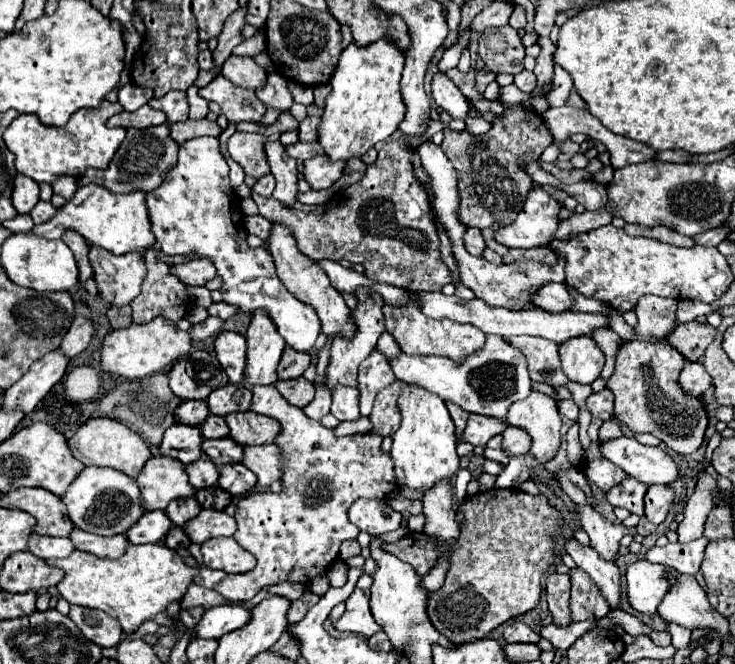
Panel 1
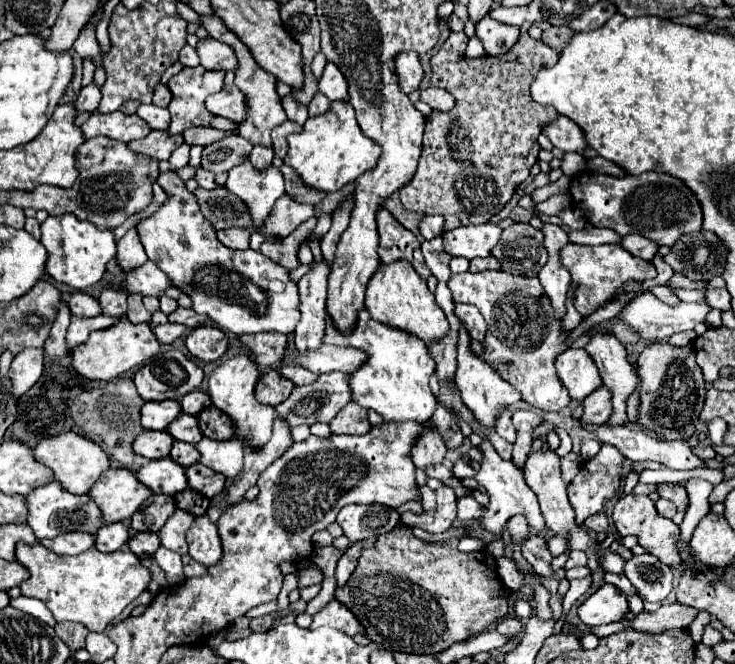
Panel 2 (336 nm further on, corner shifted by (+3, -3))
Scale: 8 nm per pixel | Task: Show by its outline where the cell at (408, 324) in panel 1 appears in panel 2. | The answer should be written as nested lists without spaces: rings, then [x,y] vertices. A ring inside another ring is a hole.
[[[394,262],[380,266],[380,270],[368,282],[366,310],[376,322],[414,334],[422,338],[426,346],[432,346],[434,342],[444,340],[450,334],[450,324],[446,320],[444,310],[436,304],[436,298],[428,290],[426,280],[418,276],[418,272],[414,270],[414,266],[410,266],[410,262]]]

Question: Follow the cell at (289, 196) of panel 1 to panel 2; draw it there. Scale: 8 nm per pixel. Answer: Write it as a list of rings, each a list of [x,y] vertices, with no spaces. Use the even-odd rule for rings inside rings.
[[[202,16],[202,26],[208,30],[208,34],[210,34],[212,38],[216,38],[216,40],[220,40],[220,42],[232,46],[234,52],[236,52],[238,70],[236,70],[236,80],[234,80],[234,84],[236,84],[236,86],[246,94],[246,98],[248,98],[248,116],[246,116],[246,120],[238,126],[238,134],[240,134],[242,138],[246,138],[248,142],[252,142],[254,146],[272,146],[272,140],[270,140],[272,128],[288,120],[288,118],[286,118],[286,112],[284,112],[284,108],[282,108],[280,96],[276,94],[276,78],[256,64],[256,60],[254,60],[254,56],[250,54],[250,50],[242,44],[242,40],[240,40],[234,32],[230,32],[230,30],[224,26],[224,22],[222,22],[220,18],[216,18],[216,16],[212,16],[212,18]]]

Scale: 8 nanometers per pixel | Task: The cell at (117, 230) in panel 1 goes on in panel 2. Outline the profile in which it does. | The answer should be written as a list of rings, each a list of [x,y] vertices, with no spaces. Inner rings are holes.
[[[62,214],[62,216],[48,216],[42,224],[42,236],[40,242],[48,248],[50,262],[48,262],[48,274],[64,282],[76,290],[86,290],[88,286],[96,284],[106,264],[116,256],[116,238],[114,230],[100,230],[88,220],[78,220],[74,214]]]

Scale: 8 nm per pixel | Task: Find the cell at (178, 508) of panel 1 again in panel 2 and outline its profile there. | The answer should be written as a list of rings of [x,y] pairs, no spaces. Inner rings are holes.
[[[158,494],[148,498],[142,504],[142,510],[138,510],[132,516],[130,528],[134,532],[158,532],[162,528],[162,522],[166,522],[176,510],[176,502],[168,494]]]

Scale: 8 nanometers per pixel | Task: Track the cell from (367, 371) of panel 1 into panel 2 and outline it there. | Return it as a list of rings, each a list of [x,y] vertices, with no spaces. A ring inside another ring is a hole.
[[[328,372],[320,374],[320,378],[314,384],[308,386],[296,386],[292,394],[276,406],[276,414],[280,418],[286,418],[290,426],[296,424],[316,424],[316,422],[332,422],[336,414],[352,400],[352,388],[350,388],[350,374],[346,372]]]

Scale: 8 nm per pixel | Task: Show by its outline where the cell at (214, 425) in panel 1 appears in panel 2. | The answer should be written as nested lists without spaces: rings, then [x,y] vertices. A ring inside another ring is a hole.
[[[180,414],[170,424],[168,432],[174,436],[174,440],[188,442],[188,444],[198,444],[204,438],[202,432],[200,432],[200,426],[198,426],[198,418],[196,416],[186,416],[186,414]]]

